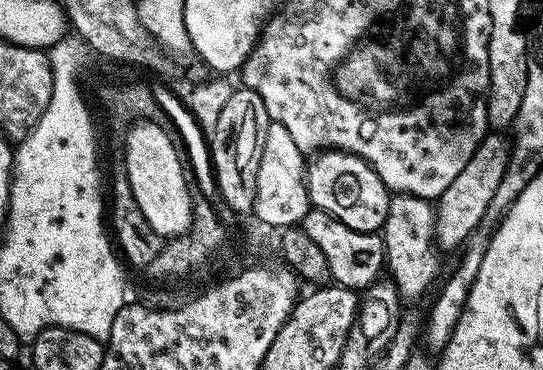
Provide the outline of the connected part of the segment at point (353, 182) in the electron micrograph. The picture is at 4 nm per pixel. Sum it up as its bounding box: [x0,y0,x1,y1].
[306,149,391,233]

